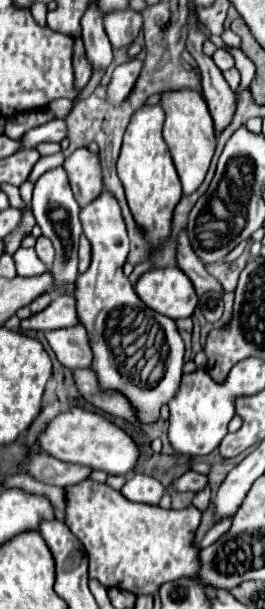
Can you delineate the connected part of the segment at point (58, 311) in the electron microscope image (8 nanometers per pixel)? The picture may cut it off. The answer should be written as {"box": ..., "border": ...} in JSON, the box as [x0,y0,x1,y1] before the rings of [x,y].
{"box":[21,296,79,330],"border":[[[57,296],[43,312],[33,314],[27,320],[21,320],[21,330],[59,330],[59,328],[69,328],[77,326],[79,316],[77,316],[77,300],[73,296]]]}

